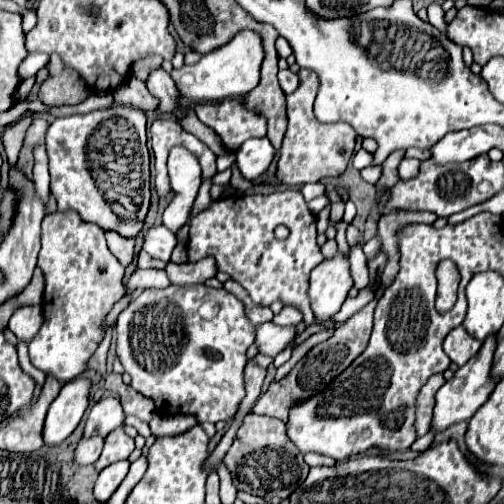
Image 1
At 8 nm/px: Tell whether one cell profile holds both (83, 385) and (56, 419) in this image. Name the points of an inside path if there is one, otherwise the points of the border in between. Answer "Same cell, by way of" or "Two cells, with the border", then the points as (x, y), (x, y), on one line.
Same cell, by way of (61, 404)

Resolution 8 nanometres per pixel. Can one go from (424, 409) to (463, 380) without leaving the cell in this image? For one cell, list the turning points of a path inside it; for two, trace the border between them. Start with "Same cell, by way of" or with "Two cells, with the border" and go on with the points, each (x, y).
Two cells, with the border (429, 432), (435, 405), (435, 394), (446, 381)

